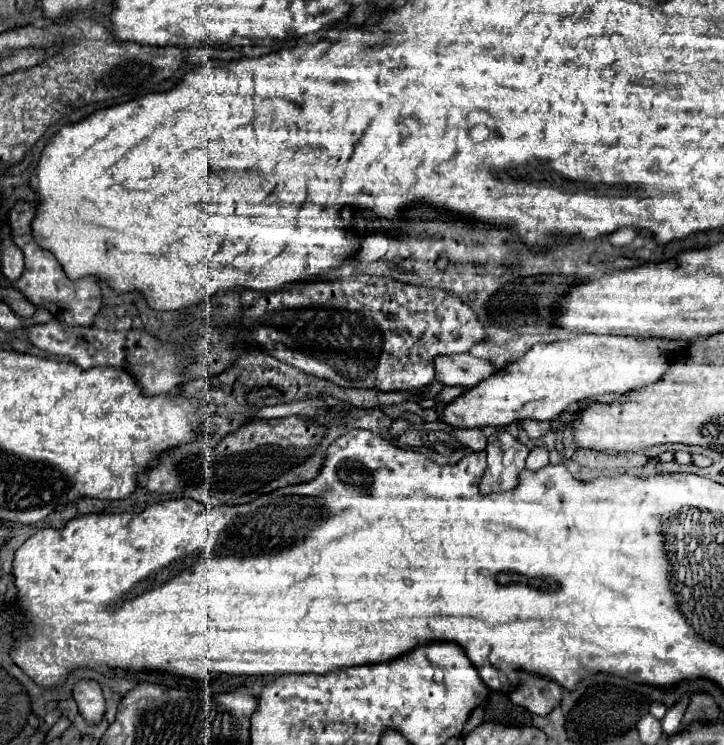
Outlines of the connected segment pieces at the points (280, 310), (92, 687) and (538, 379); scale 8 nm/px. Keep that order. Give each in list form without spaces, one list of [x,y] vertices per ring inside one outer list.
[[[350,275],[334,281],[308,281],[292,289],[260,297],[244,311],[244,323],[254,327],[254,341],[276,359],[340,387],[408,391],[420,389],[434,379],[432,355],[466,353],[488,335],[480,327],[474,311],[456,295],[438,287],[418,287],[392,277]]]
[[[80,679],[76,681],[72,695],[78,703],[78,711],[82,713],[82,717],[90,723],[98,723],[104,715],[104,697],[102,697],[102,689],[96,681],[88,681],[88,679]]]
[[[578,335],[568,341],[538,343],[524,357],[512,361],[490,375],[484,383],[462,393],[444,409],[446,423],[454,427],[504,427],[518,419],[548,421],[560,415],[568,405],[606,395],[624,393],[654,383],[664,373],[666,357],[688,343],[638,341],[598,335]]]

